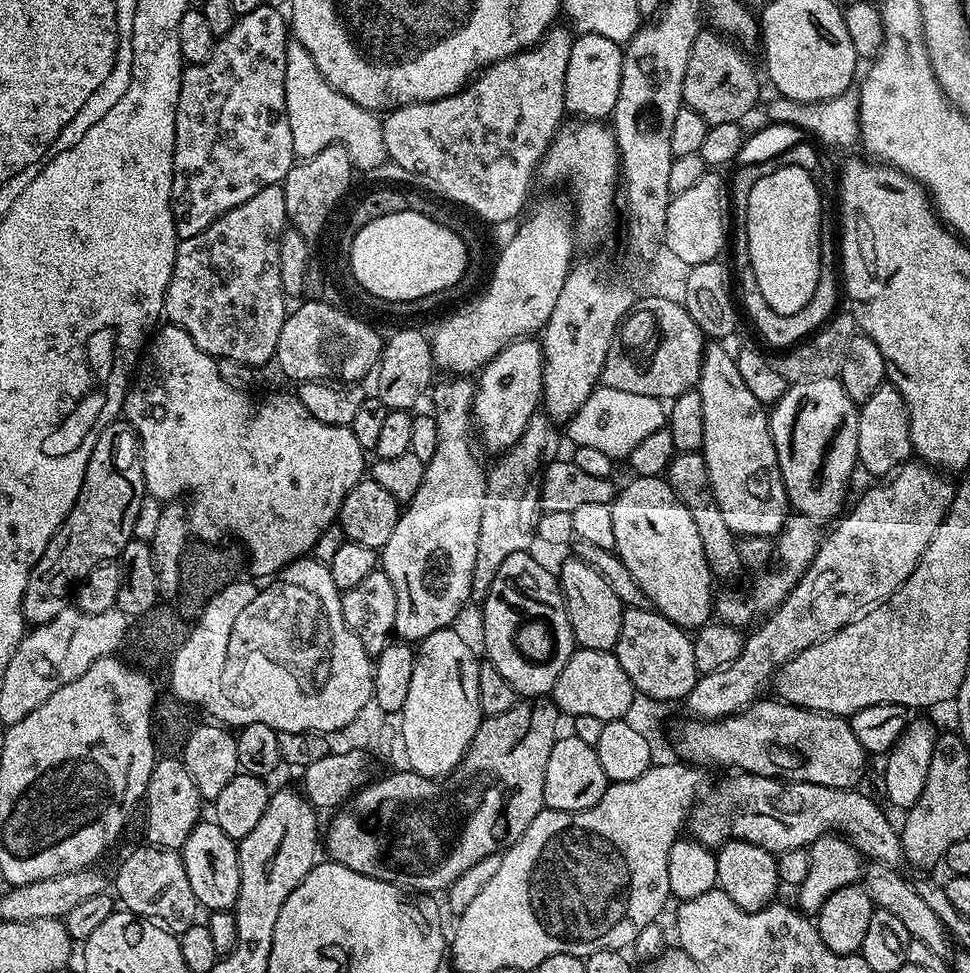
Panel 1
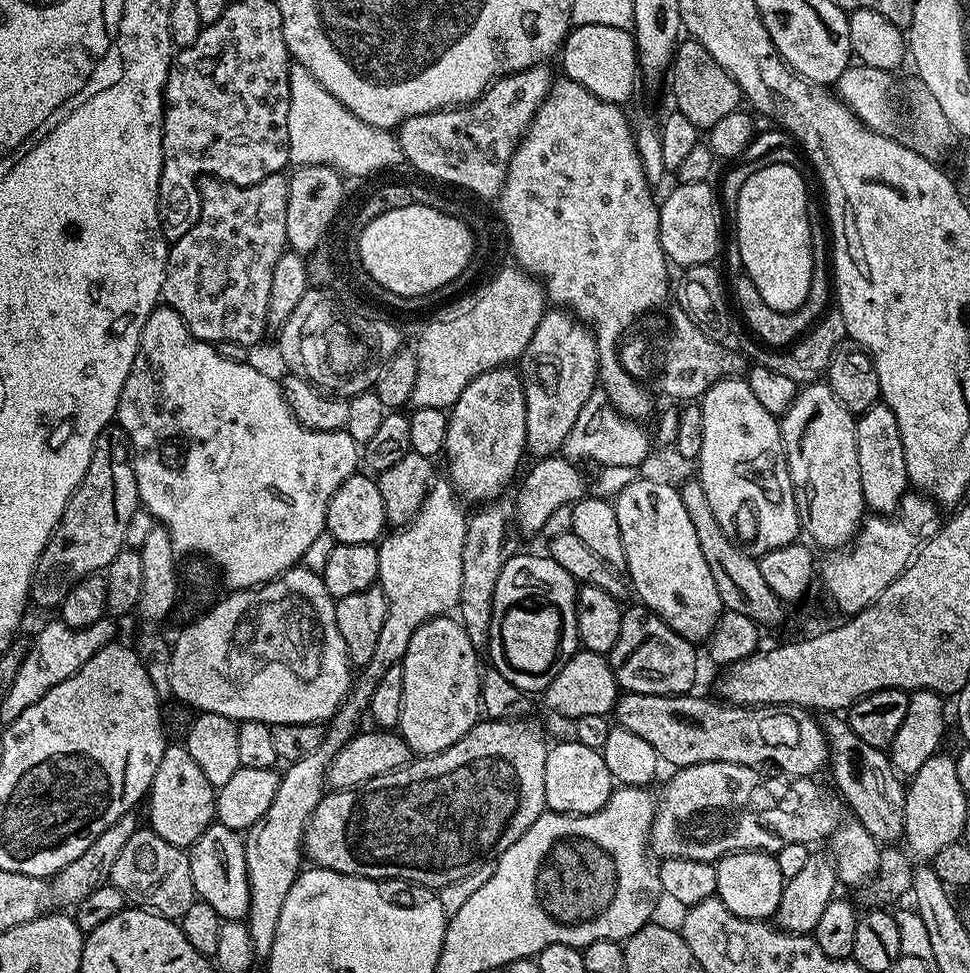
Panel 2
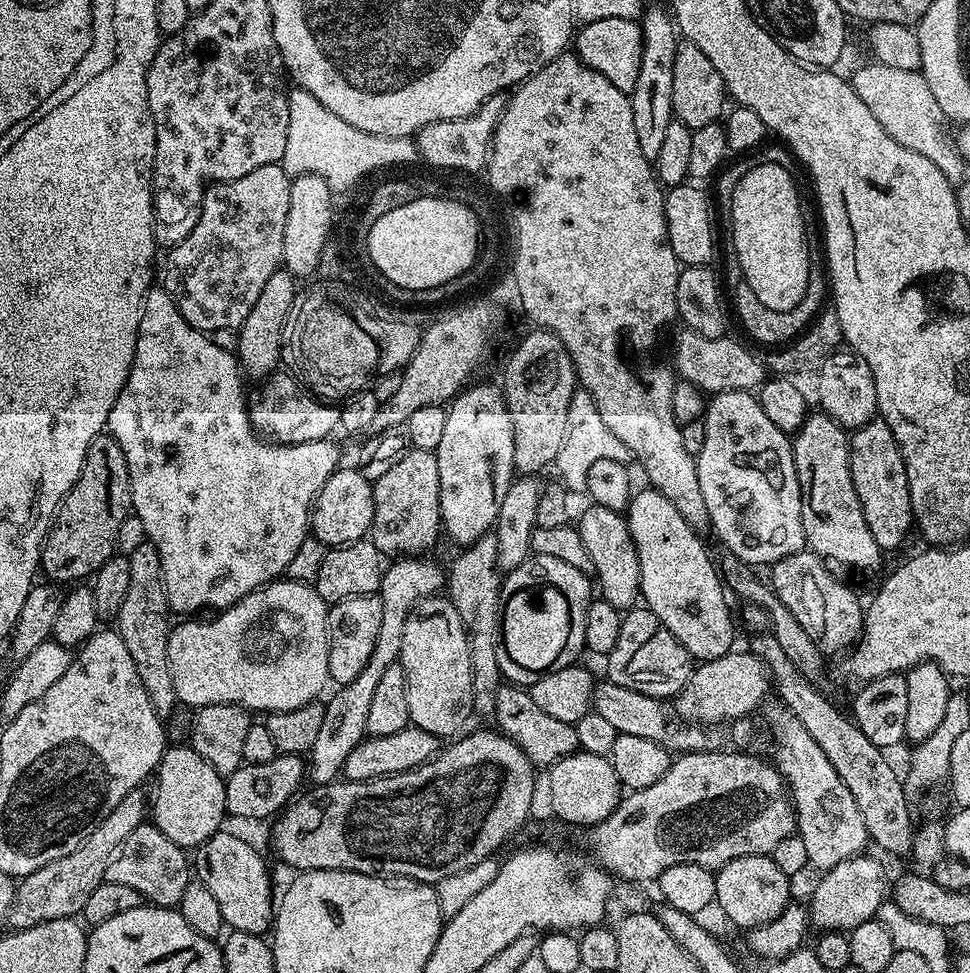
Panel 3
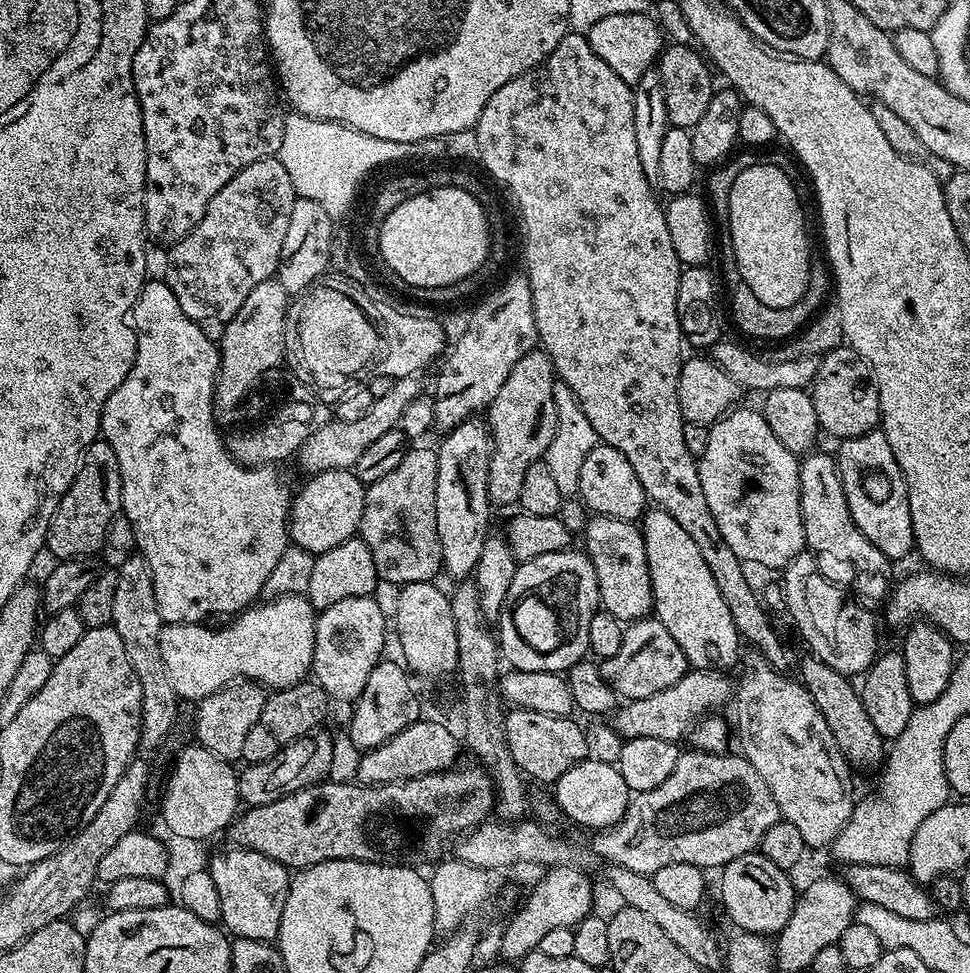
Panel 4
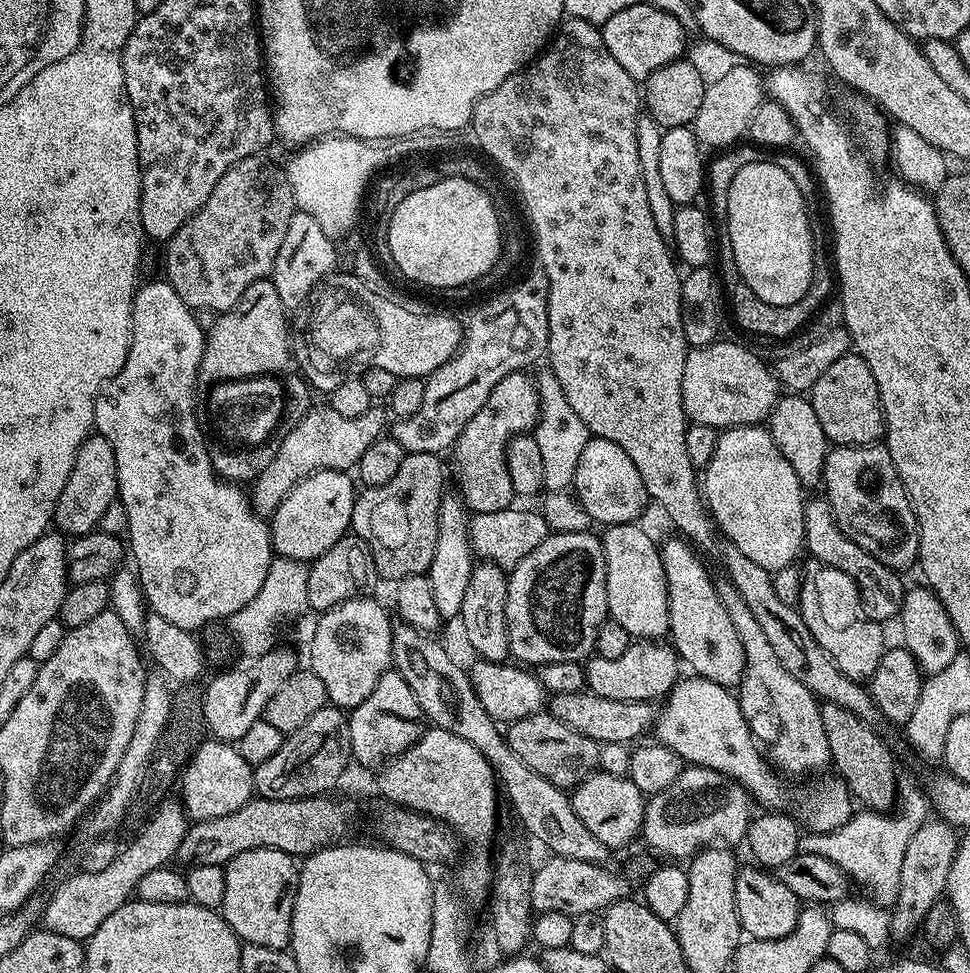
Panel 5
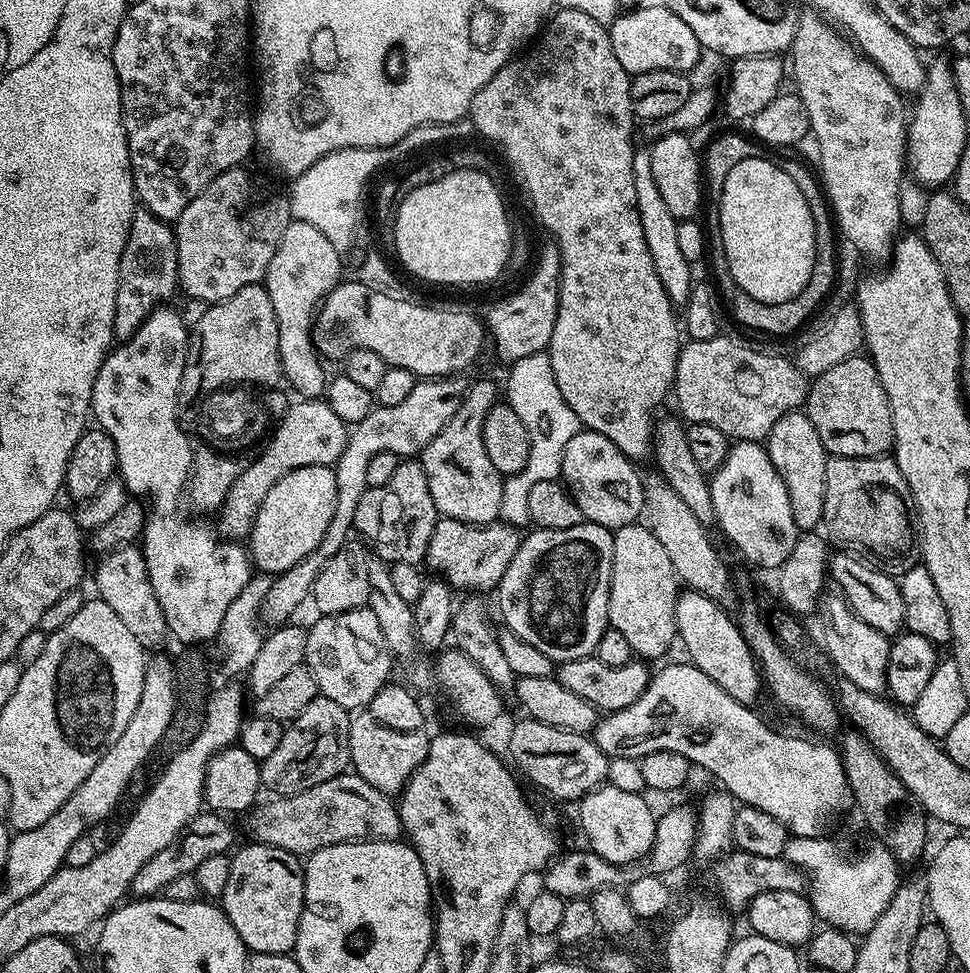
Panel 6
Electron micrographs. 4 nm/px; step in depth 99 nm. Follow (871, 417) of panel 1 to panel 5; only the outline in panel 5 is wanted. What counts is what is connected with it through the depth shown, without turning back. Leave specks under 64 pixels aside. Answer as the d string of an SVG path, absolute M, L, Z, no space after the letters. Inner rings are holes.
M883 443L874 444L841 444L828 449L828 457L824 460L824 478L822 488L825 488L828 505L832 507L832 517L836 519L836 525L866 554L878 558L882 566L893 570L908 568L917 563L920 554L920 539L918 538L918 526L916 515L912 509L912 503L904 484L900 480L898 470L890 458L887 447Z

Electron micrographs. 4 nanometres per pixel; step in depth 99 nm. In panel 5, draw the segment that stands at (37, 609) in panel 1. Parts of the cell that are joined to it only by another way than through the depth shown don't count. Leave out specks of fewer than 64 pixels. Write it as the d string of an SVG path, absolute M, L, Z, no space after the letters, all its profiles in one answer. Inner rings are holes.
M90 434L82 442L74 458L74 466L70 470L70 478L66 478L66 486L62 486L62 494L54 513L55 527L68 538L95 532L100 527L102 514L106 514L106 509L117 503L117 500L118 478L114 450L104 436Z

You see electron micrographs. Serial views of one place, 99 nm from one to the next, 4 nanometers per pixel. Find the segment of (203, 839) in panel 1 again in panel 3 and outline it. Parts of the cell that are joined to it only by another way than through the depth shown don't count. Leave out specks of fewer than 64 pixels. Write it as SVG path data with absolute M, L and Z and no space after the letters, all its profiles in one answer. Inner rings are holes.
M215 832L194 852L194 876L214 894L222 909L225 925L233 932L249 932L255 936L267 933L274 924L274 896L272 880L264 860L243 840L232 832Z

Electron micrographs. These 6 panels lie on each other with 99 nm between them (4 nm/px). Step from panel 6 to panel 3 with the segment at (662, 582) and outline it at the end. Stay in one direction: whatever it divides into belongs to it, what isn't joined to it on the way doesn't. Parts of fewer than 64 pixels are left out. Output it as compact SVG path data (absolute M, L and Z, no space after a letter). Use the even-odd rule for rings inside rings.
M593 503L589 507L581 516L579 513L578 527L582 534L582 543L585 544L590 559L594 561L594 580L598 585L599 595L615 608L635 609L641 599L640 567L638 550L634 546L627 519L619 511L607 509L606 506Z

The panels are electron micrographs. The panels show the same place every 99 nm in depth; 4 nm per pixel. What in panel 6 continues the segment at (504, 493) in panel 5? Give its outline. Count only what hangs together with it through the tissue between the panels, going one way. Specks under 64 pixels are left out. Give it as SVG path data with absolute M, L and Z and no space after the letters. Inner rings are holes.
M480 380L464 393L464 401L458 406L454 418L446 422L446 426L420 453L420 465L426 470L426 482L430 482L430 496L434 498L434 506L441 517L449 516L463 524L491 524L499 517L502 506L502 490L505 477L494 470L490 457L486 455L486 442L482 438L486 414L497 403L496 388L488 380Z

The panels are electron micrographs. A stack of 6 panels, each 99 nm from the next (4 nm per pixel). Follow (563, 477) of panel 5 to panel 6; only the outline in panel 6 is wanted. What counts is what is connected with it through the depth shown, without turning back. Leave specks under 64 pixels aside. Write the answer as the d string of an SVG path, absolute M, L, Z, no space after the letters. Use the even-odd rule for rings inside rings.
M547 351L526 354L526 358L511 361L508 372L508 396L506 402L522 418L522 426L526 426L526 434L530 434L530 458L526 458L526 466L518 470L518 474L507 477L502 490L502 506L499 519L513 528L523 529L523 524L530 521L530 490L538 482L560 480L563 470L563 455L566 454L567 443L582 425L578 414L566 406L566 398L562 398L562 390L558 390L558 382L554 382L554 366L550 366Z

